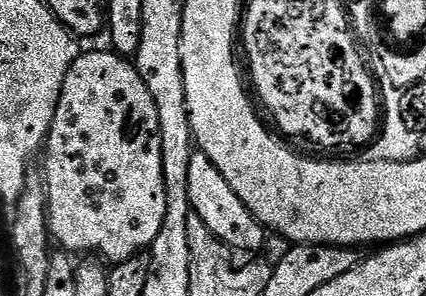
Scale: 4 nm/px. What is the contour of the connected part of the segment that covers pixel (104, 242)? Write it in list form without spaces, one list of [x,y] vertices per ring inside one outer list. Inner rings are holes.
[[[96,49],[93,53],[81,52],[76,62],[70,67],[70,71],[66,71],[66,79],[62,83],[62,95],[58,99],[56,114],[48,132],[46,152],[43,154],[45,157],[42,181],[48,191],[48,232],[54,238],[55,244],[57,241],[60,244],[57,246],[61,250],[72,255],[88,253],[84,255],[95,255],[105,262],[115,263],[141,256],[145,251],[151,250],[154,239],[158,239],[158,231],[162,231],[162,223],[166,219],[166,183],[162,175],[162,139],[160,138],[158,107],[154,107],[154,99],[146,83],[142,83],[142,75],[138,75],[135,64],[127,57],[105,49]]]

